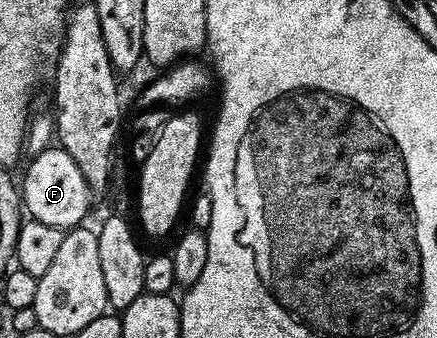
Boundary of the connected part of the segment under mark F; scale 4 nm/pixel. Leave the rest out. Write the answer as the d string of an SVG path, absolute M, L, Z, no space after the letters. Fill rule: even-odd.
M52 146L41 154L30 157L31 165L21 180L21 204L26 215L37 222L45 222L45 226L57 226L64 230L80 227L91 208L93 193L87 187L85 178L69 158L69 154L61 146Z

